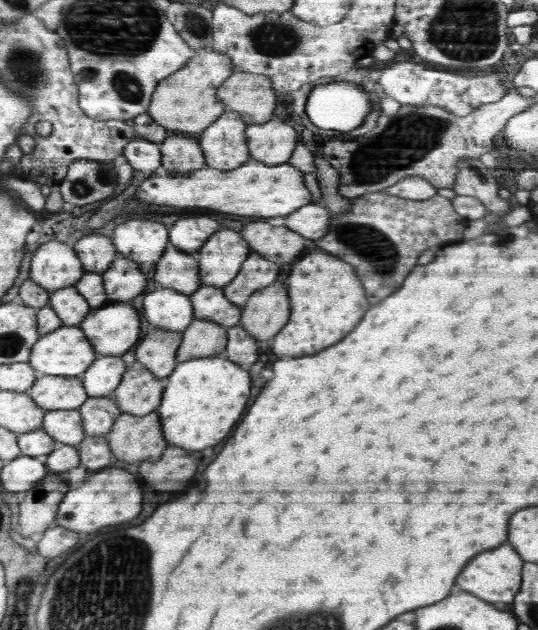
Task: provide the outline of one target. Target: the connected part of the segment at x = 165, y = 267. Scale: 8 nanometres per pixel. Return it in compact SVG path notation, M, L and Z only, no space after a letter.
M168 248L156 262L155 284L191 295L201 284L198 257L195 254Z

